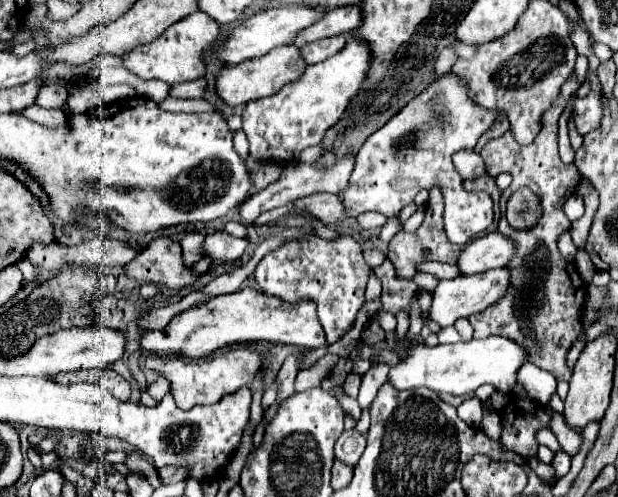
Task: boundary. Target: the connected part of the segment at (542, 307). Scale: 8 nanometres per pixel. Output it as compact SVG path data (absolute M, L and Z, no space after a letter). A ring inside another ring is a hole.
M573 73L561 87L559 97L555 103L543 113L541 131L535 137L531 145L519 145L511 131L505 135L491 139L483 149L481 157L487 167L487 175L495 177L501 171L507 171L513 175L511 189L519 189L523 185L531 187L539 197L543 205L543 217L539 223L529 231L517 231L515 241L515 253L507 261L509 269L509 287L507 293L491 305L491 309L485 309L481 313L475 313L469 317L473 325L473 339L483 339L491 335L507 337L529 351L529 361L537 367L553 373L559 381L569 381L571 371L565 365L565 357L573 341L577 339L581 331L581 309L585 305L587 289L583 279L579 277L575 263L571 257L563 257L557 249L557 237L571 227L571 221L563 213L563 203L567 197L575 193L575 185L579 183L581 175L575 169L575 165L565 165L559 159L557 149L557 121L561 113L565 111L567 103L573 99L573 95L579 89L579 79Z

